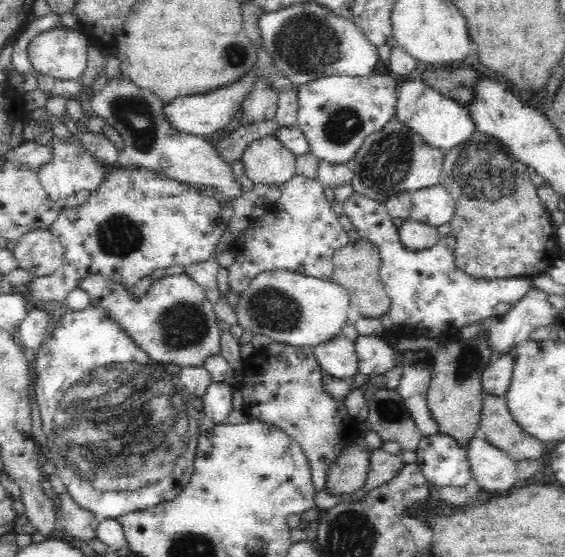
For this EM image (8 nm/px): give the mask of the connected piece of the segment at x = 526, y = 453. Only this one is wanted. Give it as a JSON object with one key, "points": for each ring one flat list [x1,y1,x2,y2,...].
{"points":[[484,394,479,429,489,444,504,450,509,455,509,458,516,463,520,460,535,460,535,458,539,458,547,450,545,445,538,443,536,439,522,431,522,428,515,422,508,410,506,398,499,394]]}

